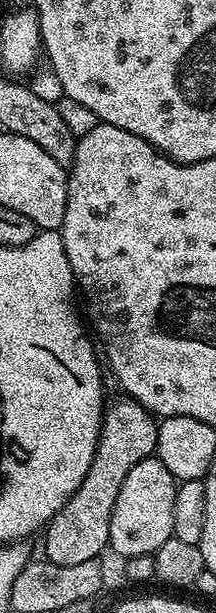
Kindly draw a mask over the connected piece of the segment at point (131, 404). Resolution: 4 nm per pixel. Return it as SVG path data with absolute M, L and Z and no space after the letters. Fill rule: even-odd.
M121 396L114 403L105 407L102 416L102 427L98 433L98 447L94 453L94 459L92 460L92 468L88 468L88 476L84 476L84 480L80 480L80 488L76 488L76 492L72 492L72 496L68 500L68 504L64 504L64 508L60 508L60 512L54 514L54 518L44 527L44 535L46 534L46 554L44 554L45 561L52 564L84 564L84 560L98 560L103 556L102 549L105 551L110 545L110 521L112 520L112 508L116 504L116 496L120 496L120 484L124 484L124 480L128 476L128 472L132 472L133 466L140 464L140 460L151 457L158 449L158 422L155 415L151 414L149 410L146 410L140 405L135 398L129 396Z

